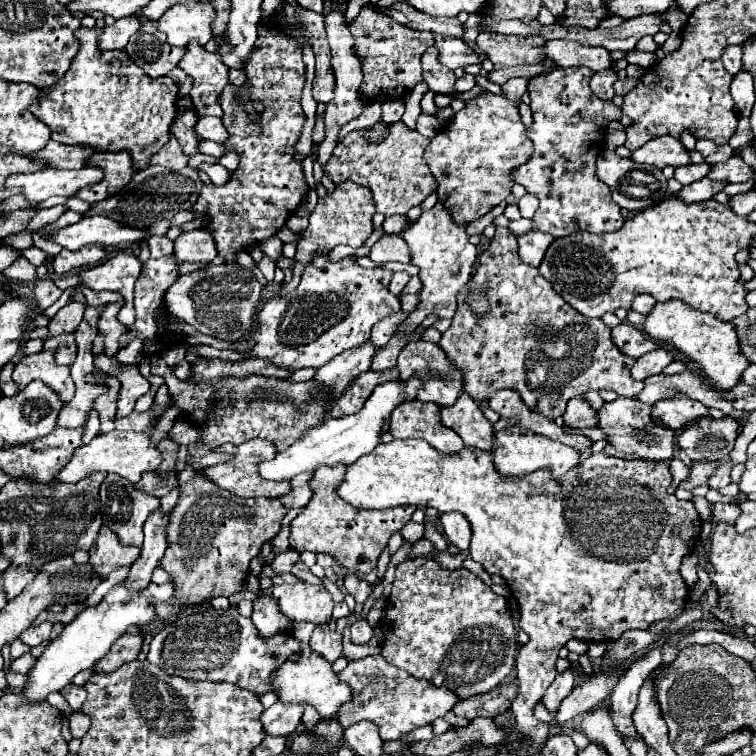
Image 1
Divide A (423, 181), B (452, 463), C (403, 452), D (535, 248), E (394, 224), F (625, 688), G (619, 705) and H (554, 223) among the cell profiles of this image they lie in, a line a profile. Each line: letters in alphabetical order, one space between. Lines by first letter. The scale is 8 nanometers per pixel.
A
B C
D
E
F G
H

